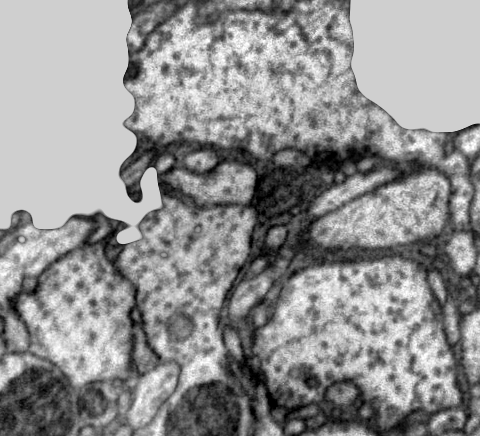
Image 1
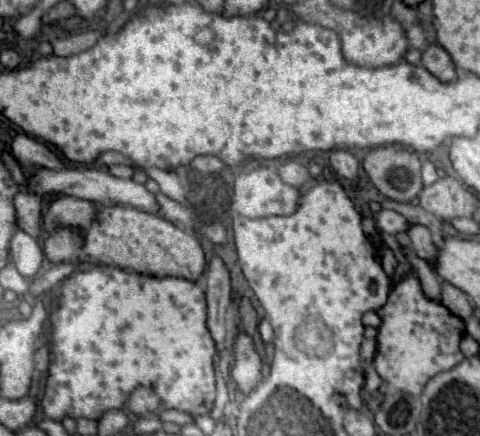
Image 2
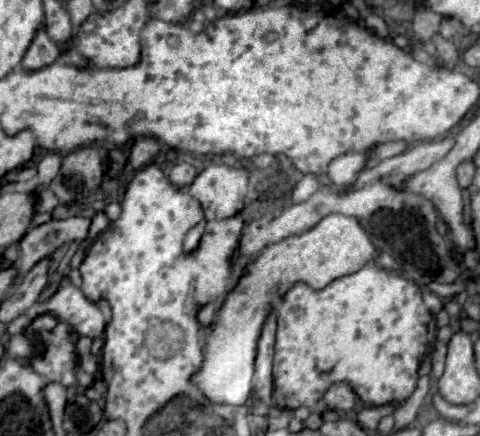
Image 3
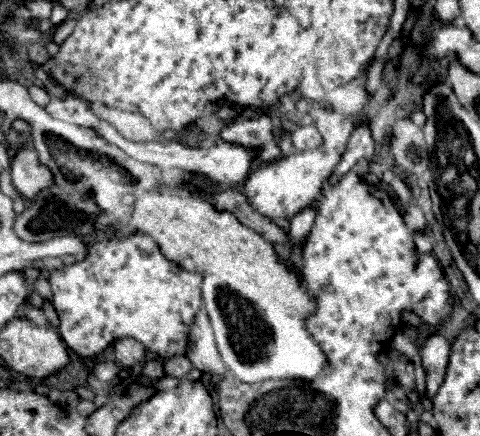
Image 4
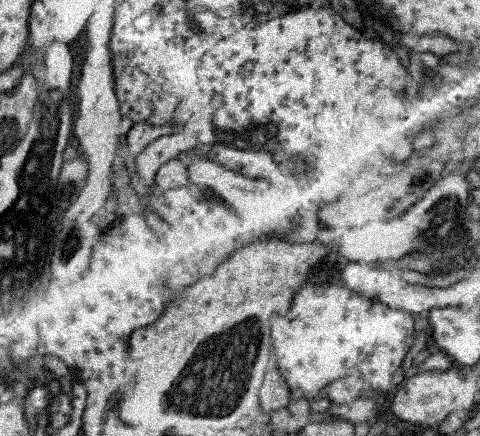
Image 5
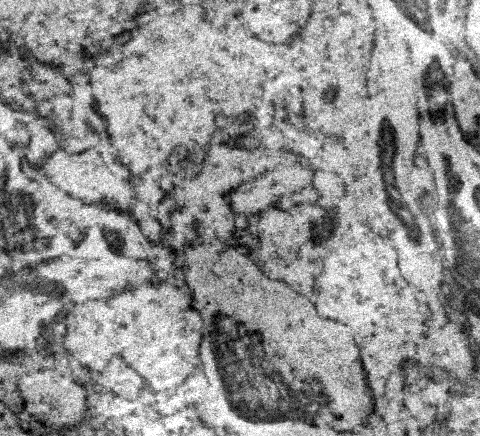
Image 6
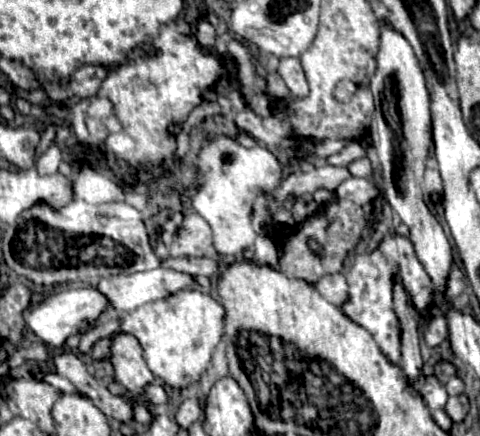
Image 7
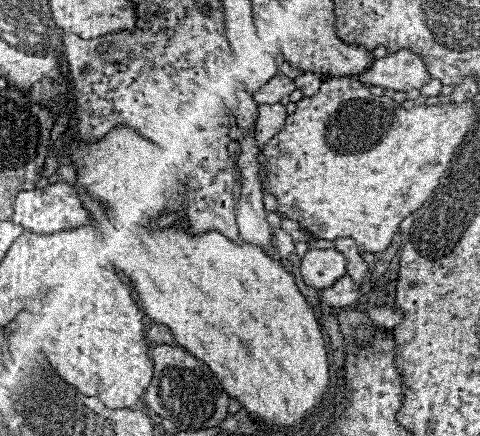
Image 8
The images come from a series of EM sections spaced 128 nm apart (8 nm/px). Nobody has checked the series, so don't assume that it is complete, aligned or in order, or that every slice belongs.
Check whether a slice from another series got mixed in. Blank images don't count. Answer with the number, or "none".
8

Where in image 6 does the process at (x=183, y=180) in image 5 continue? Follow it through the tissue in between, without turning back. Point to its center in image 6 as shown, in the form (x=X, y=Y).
(x=327, y=185)

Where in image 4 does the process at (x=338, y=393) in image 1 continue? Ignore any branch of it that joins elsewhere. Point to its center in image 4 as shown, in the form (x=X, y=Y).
(x=129, y=352)

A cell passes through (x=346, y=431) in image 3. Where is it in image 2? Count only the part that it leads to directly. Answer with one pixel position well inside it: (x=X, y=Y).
(x=149, y=425)

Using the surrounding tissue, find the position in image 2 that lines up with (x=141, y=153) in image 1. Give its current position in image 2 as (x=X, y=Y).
(x=350, y=163)

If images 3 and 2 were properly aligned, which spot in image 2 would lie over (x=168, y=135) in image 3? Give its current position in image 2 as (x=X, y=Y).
(x=311, y=135)

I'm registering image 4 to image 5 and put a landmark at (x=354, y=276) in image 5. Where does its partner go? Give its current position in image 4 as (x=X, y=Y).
(x=116, y=233)

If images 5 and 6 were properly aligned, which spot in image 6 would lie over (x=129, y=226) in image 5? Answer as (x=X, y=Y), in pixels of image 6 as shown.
(x=358, y=229)

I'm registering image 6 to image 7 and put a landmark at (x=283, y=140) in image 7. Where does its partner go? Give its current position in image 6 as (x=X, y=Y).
(x=270, y=137)

